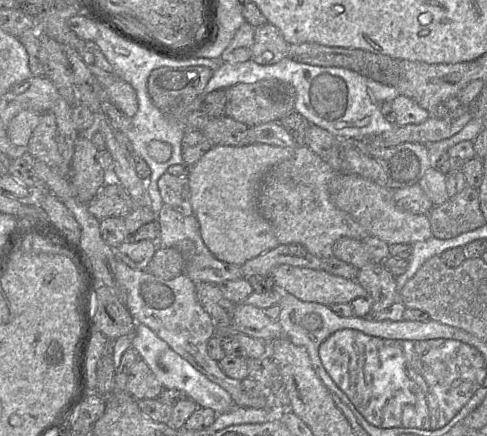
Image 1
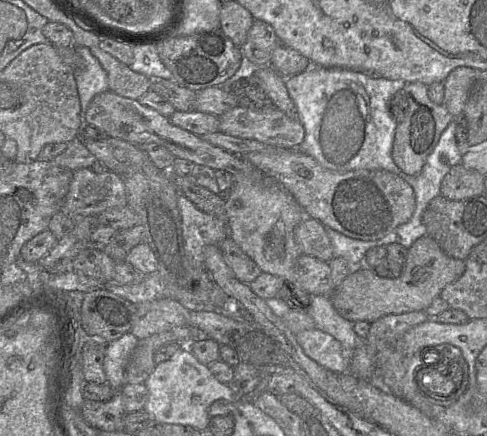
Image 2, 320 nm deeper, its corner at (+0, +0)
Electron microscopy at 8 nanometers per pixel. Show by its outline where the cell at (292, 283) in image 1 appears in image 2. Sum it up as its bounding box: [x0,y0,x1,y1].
[330,235,464,323]

